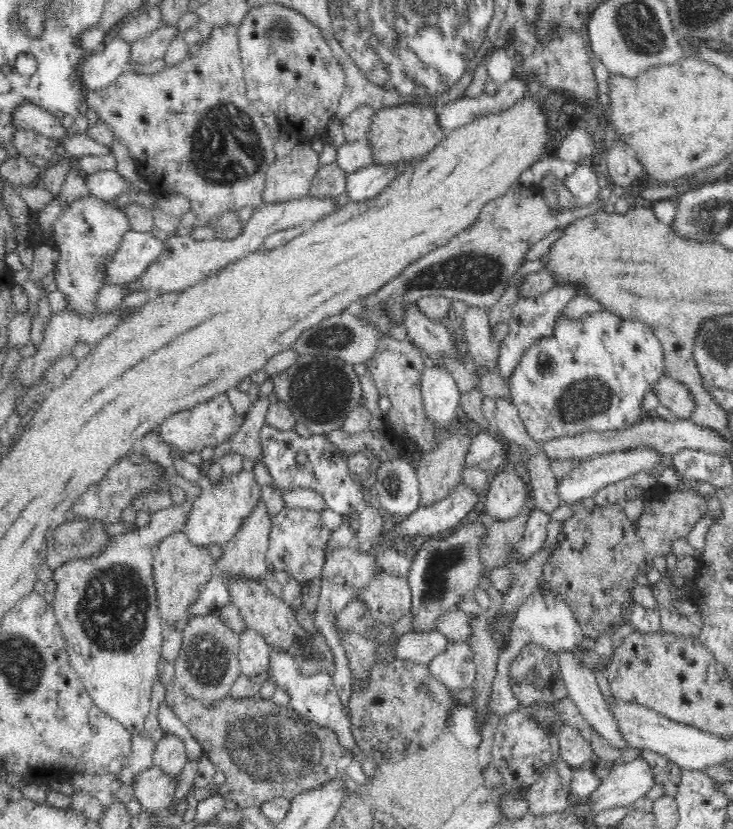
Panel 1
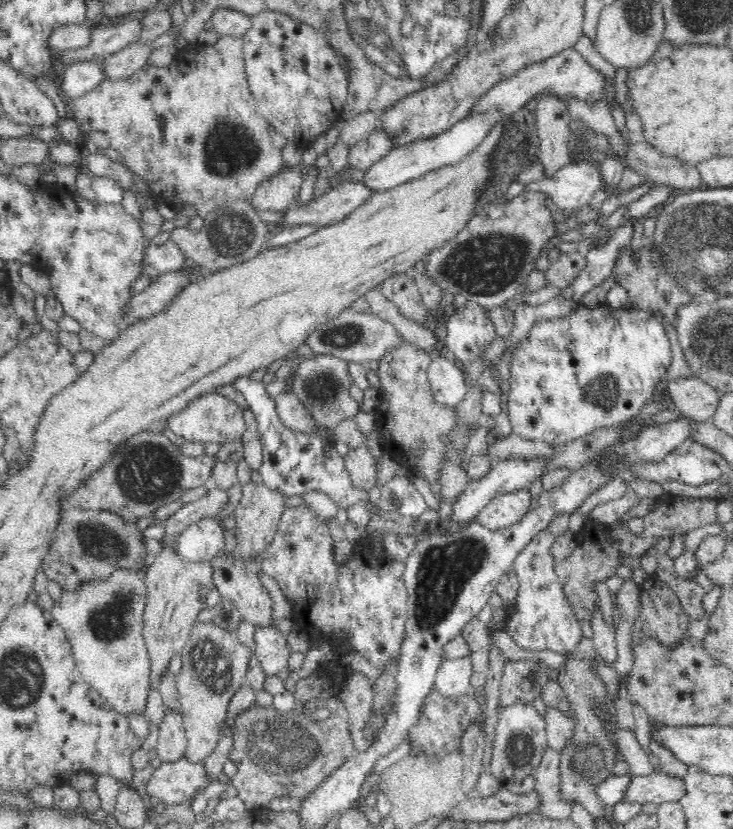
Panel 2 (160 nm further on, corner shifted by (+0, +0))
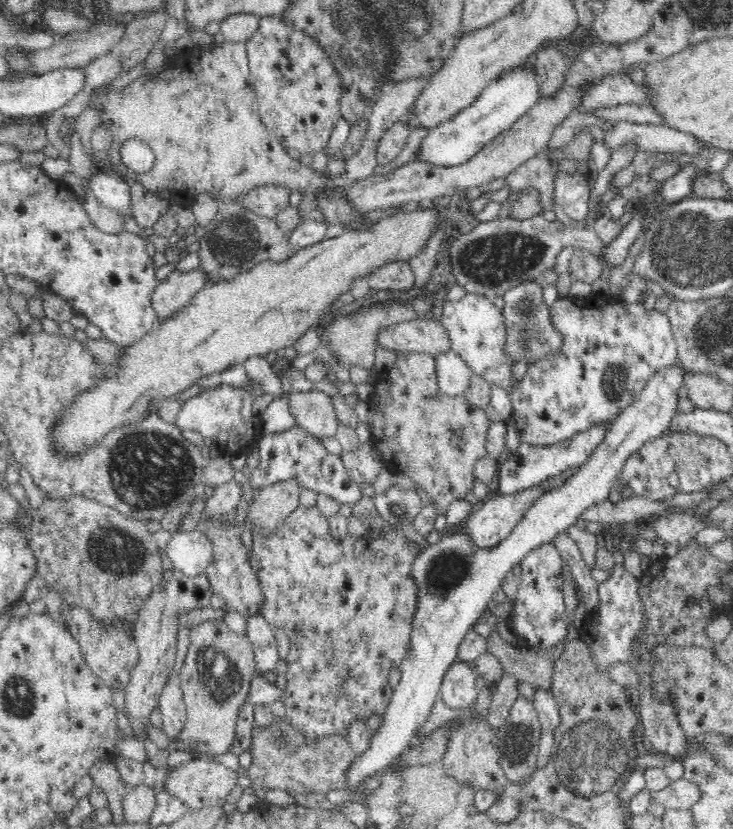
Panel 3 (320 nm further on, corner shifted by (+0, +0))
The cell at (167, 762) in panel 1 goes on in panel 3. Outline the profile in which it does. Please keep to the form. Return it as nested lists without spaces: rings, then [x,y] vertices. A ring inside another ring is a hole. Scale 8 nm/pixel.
[[[172,673],[159,698],[162,713],[162,730],[170,738],[178,739],[187,722],[187,710],[180,687],[179,673]]]

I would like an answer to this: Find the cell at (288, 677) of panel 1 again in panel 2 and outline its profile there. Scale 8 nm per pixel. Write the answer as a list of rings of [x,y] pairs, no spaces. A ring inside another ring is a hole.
[[[255,627],[253,652],[268,676],[286,668],[290,656],[286,636],[275,627]]]

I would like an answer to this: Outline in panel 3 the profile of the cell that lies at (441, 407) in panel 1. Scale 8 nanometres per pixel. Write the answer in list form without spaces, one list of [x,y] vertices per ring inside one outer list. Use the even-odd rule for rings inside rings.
[[[454,351],[434,355],[436,381],[444,397],[461,397],[470,387],[472,370]]]

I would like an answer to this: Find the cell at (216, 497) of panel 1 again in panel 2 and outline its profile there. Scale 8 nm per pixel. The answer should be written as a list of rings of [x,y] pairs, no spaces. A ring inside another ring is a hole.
[[[216,516],[202,518],[185,527],[178,538],[164,541],[164,546],[174,549],[184,560],[205,563],[225,546],[222,527],[218,523]]]

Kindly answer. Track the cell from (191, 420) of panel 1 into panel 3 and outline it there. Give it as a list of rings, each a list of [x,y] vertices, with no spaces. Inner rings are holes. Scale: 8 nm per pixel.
[[[254,383],[252,390],[233,388],[226,384],[208,387],[204,392],[182,402],[182,407],[175,418],[175,425],[180,430],[196,430],[206,441],[223,444],[250,444],[258,436],[261,428],[260,416],[252,412],[252,405],[256,398],[264,395],[260,384]]]

